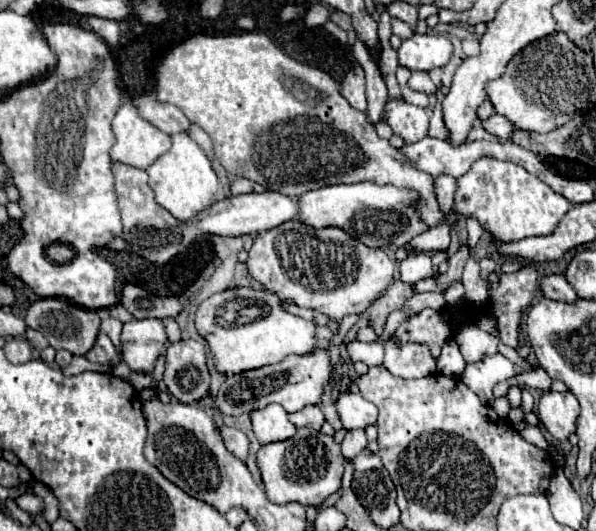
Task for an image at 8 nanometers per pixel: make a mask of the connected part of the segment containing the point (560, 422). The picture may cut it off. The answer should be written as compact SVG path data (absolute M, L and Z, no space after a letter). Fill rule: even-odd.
M548 391L542 395L538 403L540 421L544 429L550 433L550 437L556 441L566 441L568 435L576 431L574 421L578 413L580 413L580 403L570 391L566 393Z

